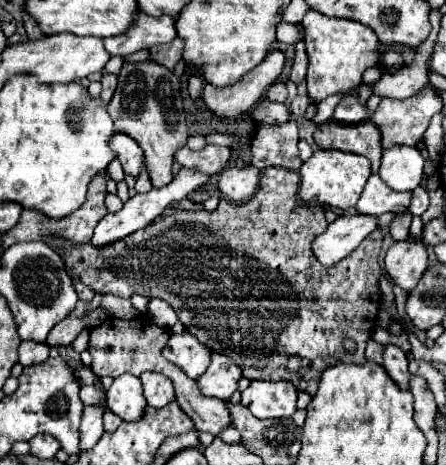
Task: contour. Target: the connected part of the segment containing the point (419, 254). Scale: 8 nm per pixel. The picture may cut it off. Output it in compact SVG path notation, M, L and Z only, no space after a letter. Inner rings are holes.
M410 240L394 242L386 252L386 272L404 290L412 290L420 282L426 262L426 248Z

